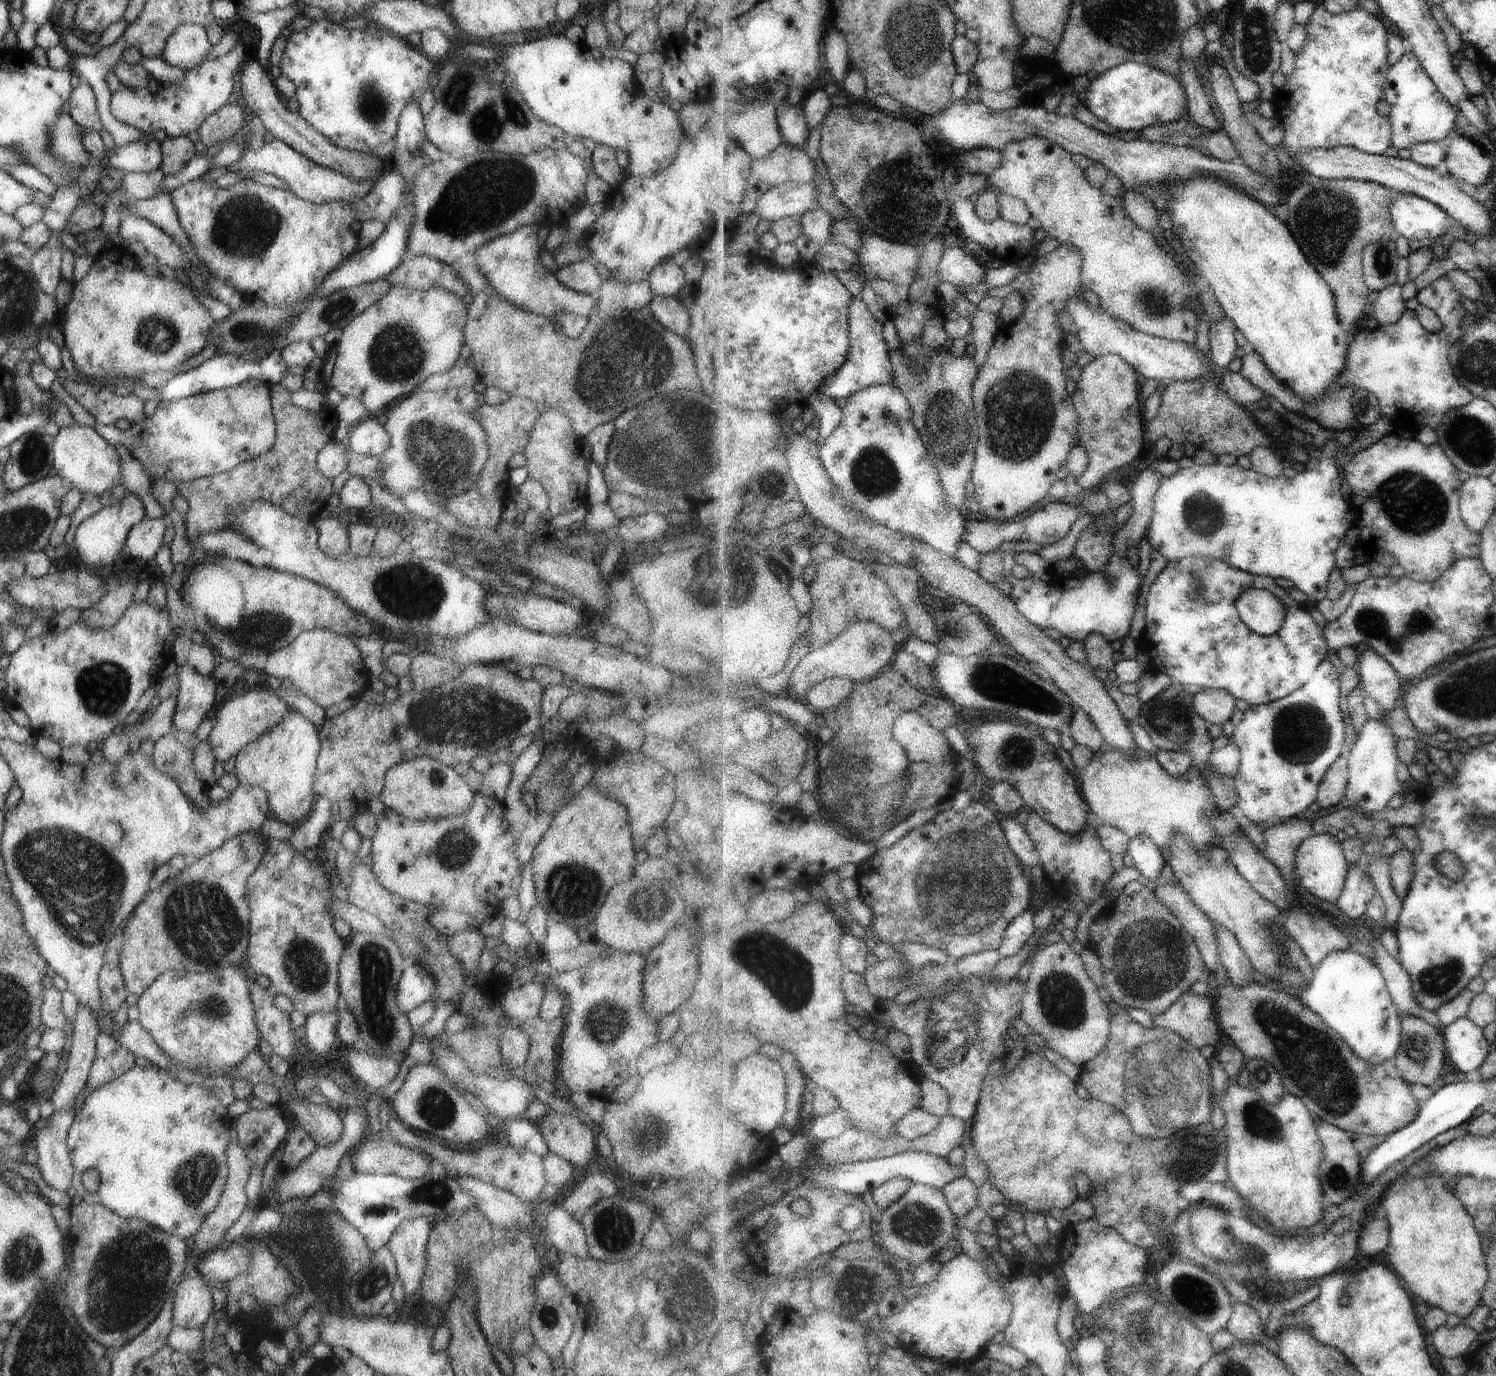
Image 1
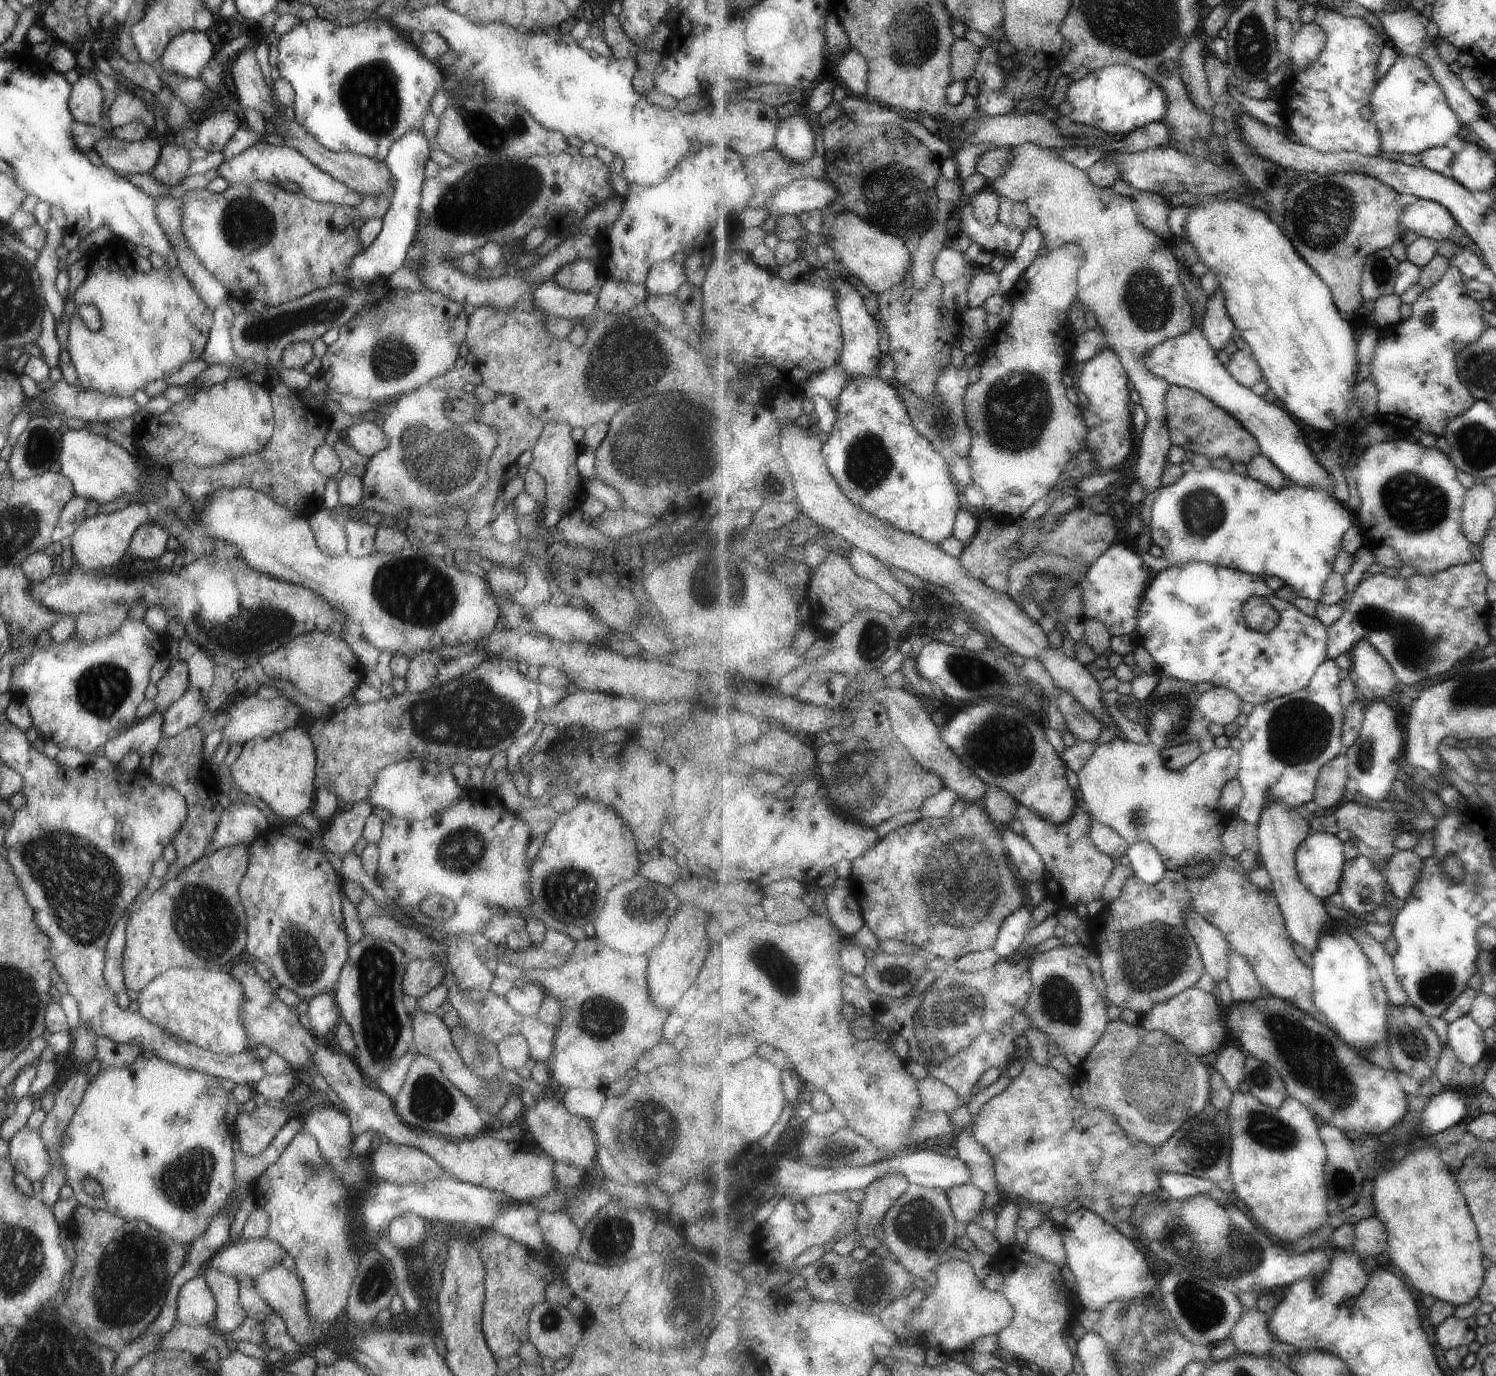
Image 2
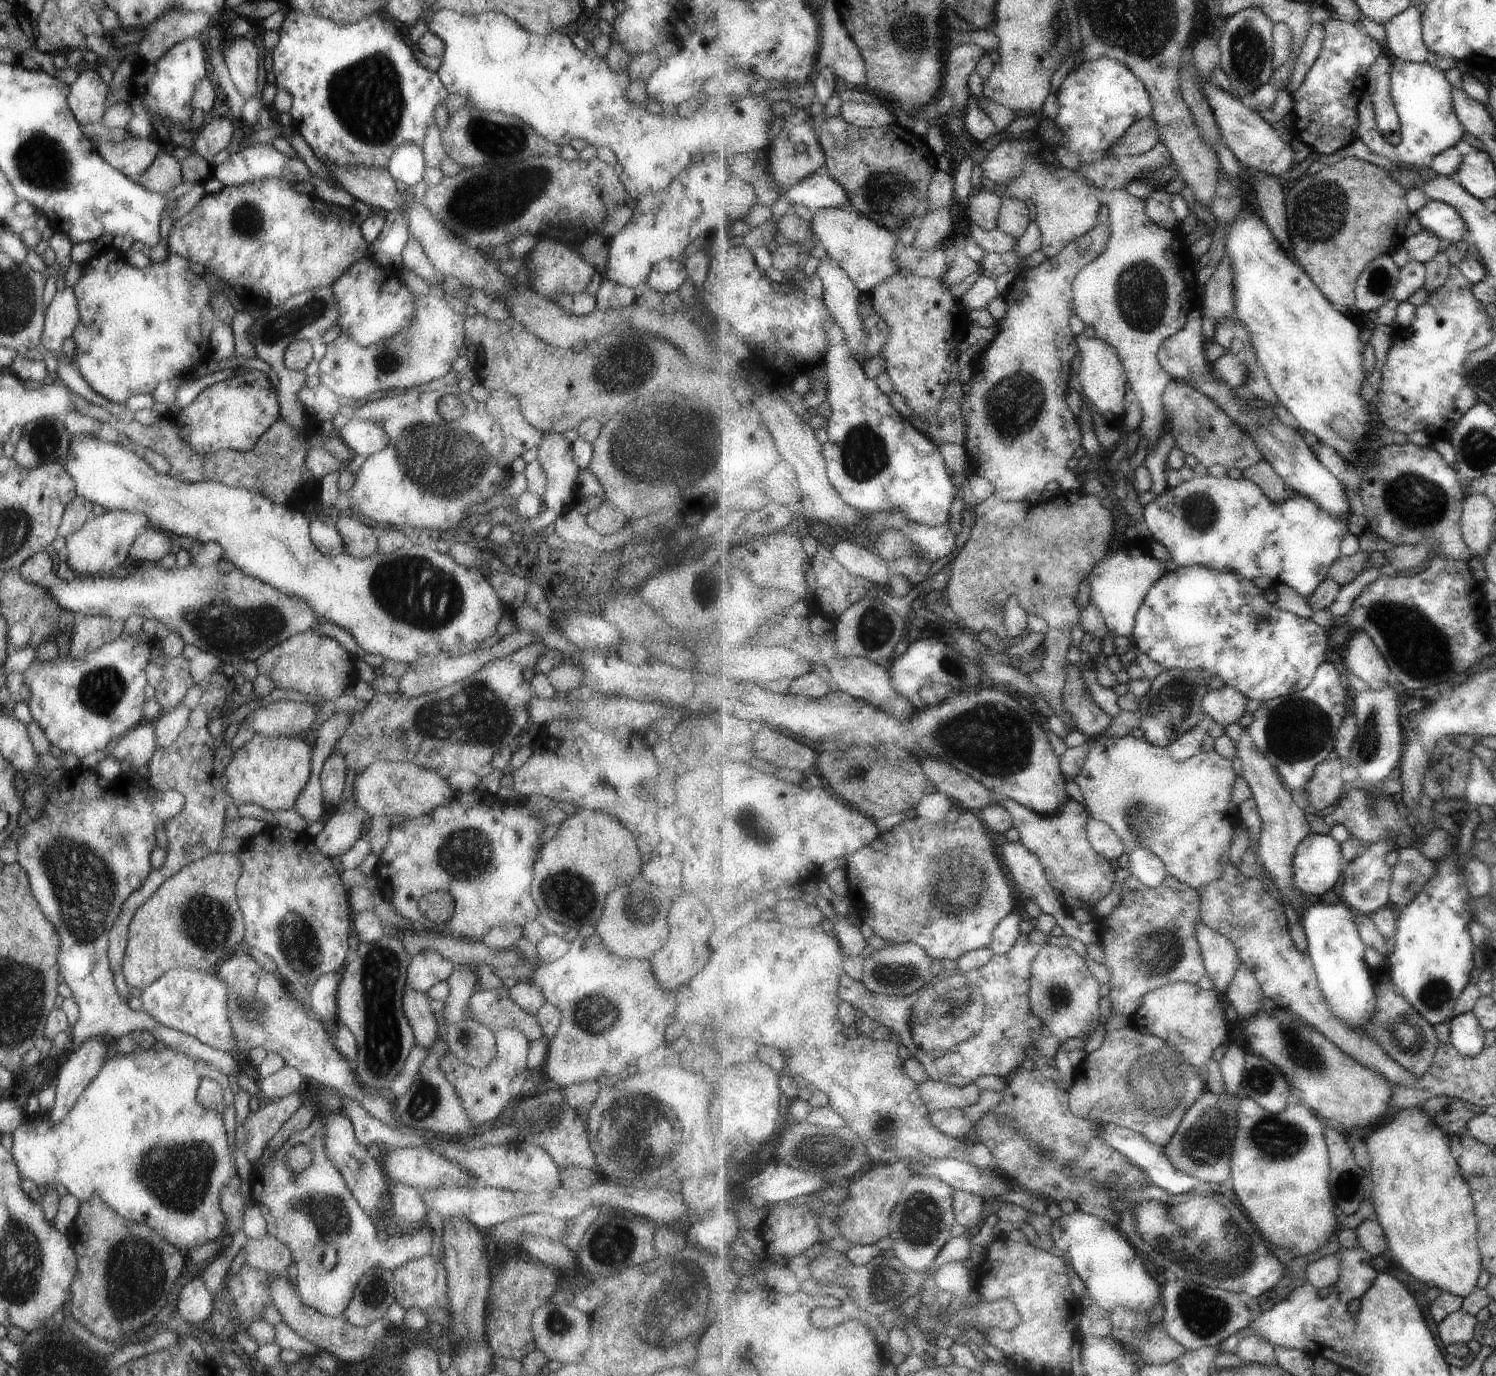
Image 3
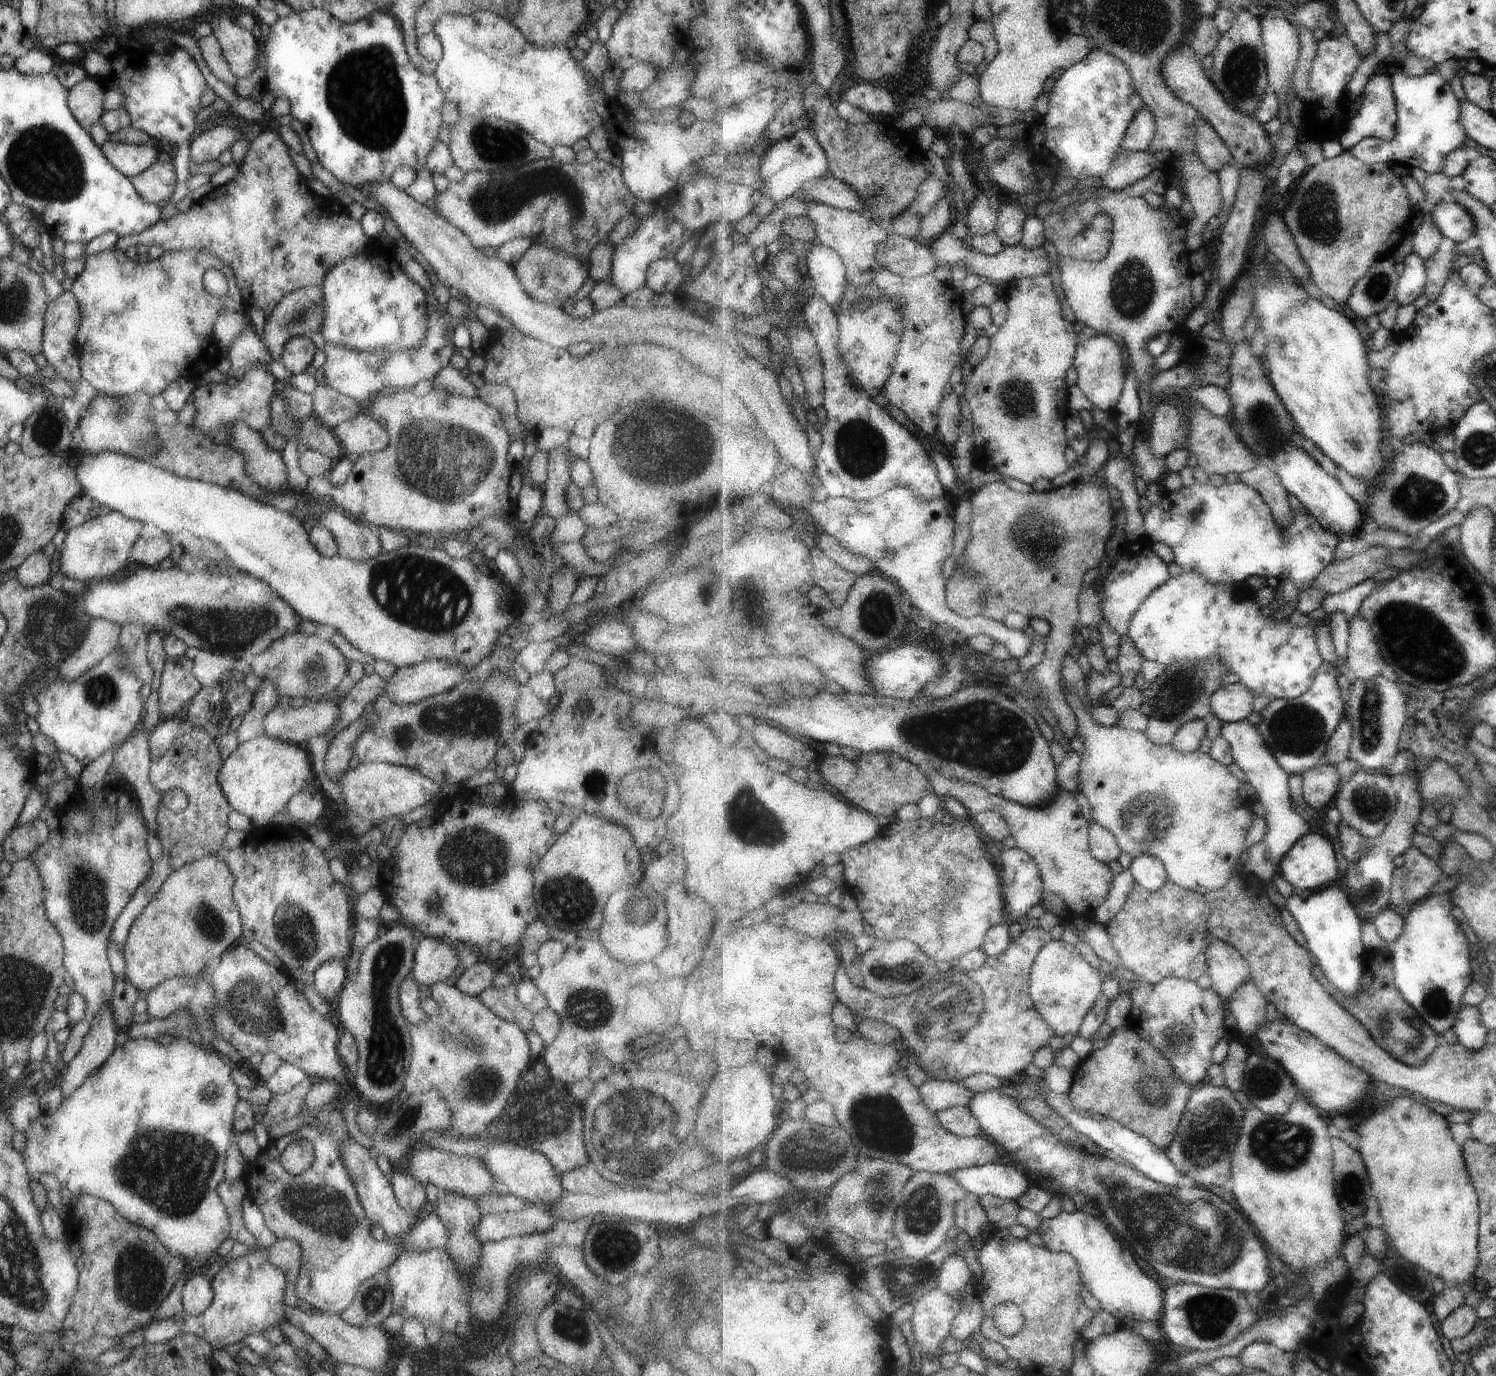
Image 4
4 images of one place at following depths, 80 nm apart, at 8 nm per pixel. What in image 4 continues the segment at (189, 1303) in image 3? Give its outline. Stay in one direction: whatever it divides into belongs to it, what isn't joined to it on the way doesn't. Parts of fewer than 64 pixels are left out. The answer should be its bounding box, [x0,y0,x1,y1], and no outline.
[181,1274,212,1315]

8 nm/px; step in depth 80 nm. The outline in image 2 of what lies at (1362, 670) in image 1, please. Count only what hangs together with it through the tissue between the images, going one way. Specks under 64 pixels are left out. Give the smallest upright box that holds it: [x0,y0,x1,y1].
[1348,640,1398,700]

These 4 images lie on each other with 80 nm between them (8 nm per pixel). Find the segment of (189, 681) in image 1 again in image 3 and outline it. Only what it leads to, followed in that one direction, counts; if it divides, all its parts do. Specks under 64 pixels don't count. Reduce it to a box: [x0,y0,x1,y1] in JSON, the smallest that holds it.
[153,704,190,748]

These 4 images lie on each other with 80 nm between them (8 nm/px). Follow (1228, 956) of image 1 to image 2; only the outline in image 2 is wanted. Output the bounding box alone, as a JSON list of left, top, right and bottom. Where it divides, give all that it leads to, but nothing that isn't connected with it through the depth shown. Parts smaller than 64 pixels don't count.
[1226,948,1263,1004]

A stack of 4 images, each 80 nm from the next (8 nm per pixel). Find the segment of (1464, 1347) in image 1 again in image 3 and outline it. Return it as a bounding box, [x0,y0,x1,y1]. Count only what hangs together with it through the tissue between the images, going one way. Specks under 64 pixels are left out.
[1438,1309,1477,1346]

